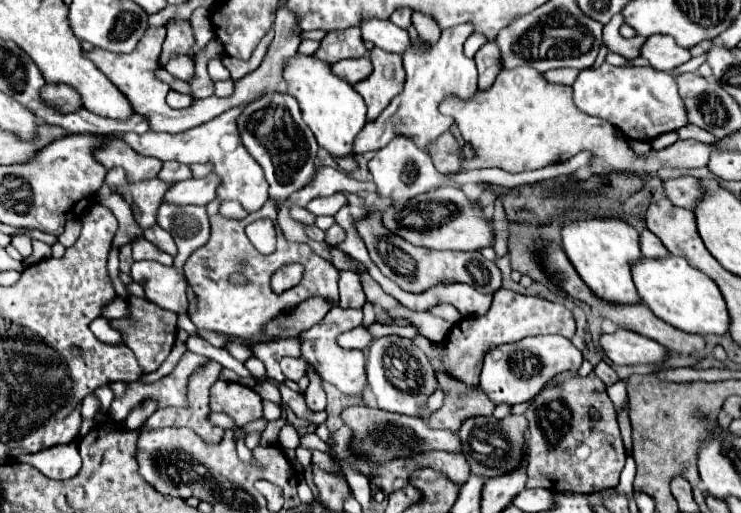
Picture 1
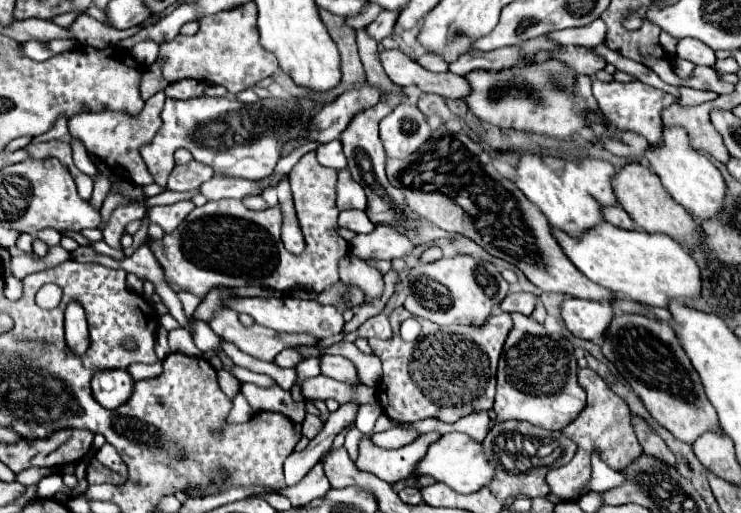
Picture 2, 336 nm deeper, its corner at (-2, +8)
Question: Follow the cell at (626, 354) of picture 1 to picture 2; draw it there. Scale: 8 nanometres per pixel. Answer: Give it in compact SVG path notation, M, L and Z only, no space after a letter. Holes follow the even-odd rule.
M567 297L561 303L561 317L565 321L565 327L581 339L601 339L609 325L609 315L613 315L609 303L585 301L575 297Z

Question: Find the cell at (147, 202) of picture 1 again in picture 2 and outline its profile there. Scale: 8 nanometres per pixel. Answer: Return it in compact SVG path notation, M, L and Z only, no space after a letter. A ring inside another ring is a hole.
M189 161L185 165L177 165L175 171L171 171L167 189L171 191L195 191L205 181L213 177L213 169L209 165L203 165L199 161Z

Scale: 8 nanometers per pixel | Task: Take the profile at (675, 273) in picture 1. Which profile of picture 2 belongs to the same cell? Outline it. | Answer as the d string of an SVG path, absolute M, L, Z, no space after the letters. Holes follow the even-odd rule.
M607 221L599 223L595 229L585 231L581 237L571 237L555 227L551 227L551 233L569 261L587 279L627 299L651 307L665 307L665 301L669 301L669 297L687 299L699 297L701 293L701 275L697 271L697 263L669 235L625 231L621 227L609 225Z

